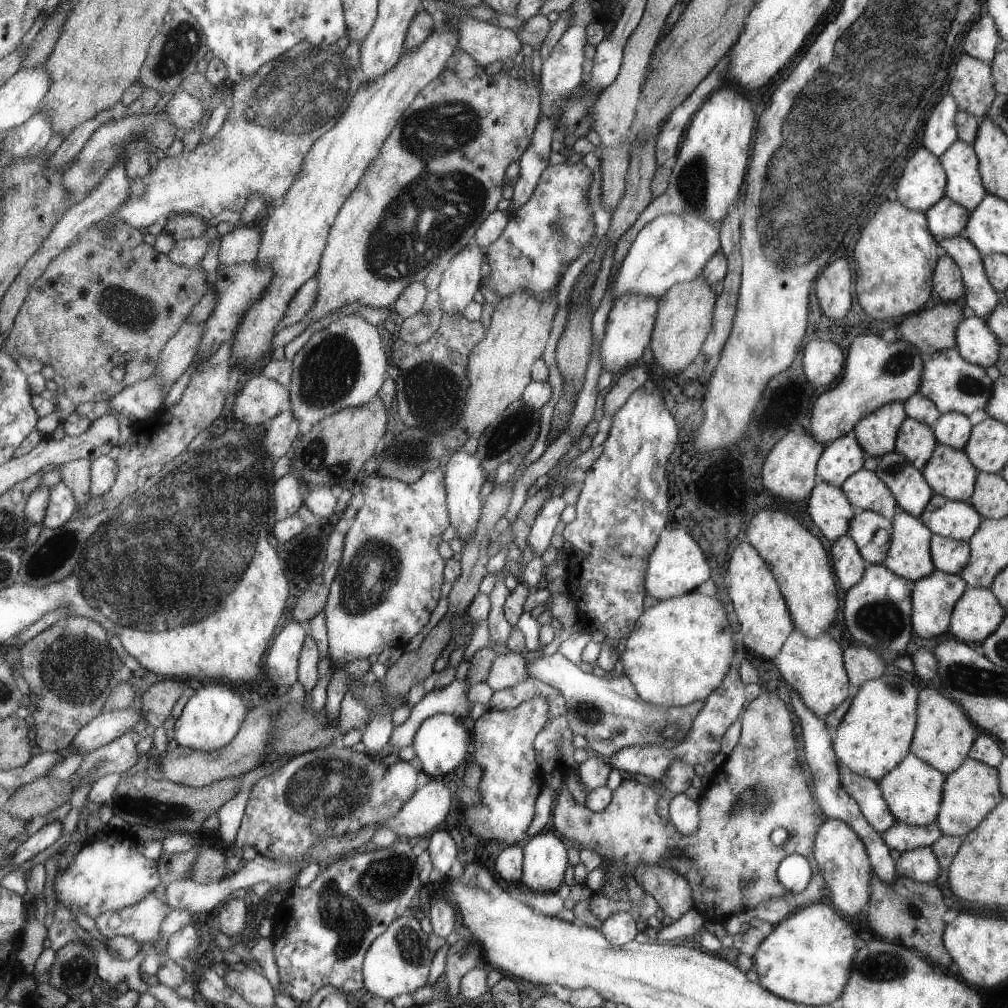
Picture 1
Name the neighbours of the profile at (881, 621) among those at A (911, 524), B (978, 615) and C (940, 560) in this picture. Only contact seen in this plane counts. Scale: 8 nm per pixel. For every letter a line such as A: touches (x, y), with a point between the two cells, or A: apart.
A: touches (892, 572)
B: apart
C: apart

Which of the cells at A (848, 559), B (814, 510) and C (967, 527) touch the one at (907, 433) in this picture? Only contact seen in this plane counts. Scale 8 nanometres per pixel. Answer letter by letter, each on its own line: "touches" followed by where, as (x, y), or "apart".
A: apart
B: apart
C: apart

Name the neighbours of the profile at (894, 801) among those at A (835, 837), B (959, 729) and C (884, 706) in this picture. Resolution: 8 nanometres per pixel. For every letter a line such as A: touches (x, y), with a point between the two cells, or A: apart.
A: apart
B: touches (926, 762)
C: touches (893, 767)

